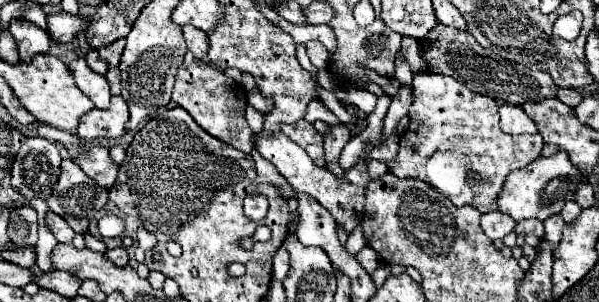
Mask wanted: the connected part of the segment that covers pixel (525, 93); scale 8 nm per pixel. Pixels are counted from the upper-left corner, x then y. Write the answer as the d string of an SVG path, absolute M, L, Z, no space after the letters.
M437 25L425 39L419 41L425 59L431 63L435 73L453 75L461 83L465 83L473 93L487 95L495 101L511 103L511 105L525 105L535 101L553 99L557 95L557 85L553 83L551 75L545 71L531 71L525 65L517 65L507 61L491 51L485 51L469 31L459 31L447 25Z

